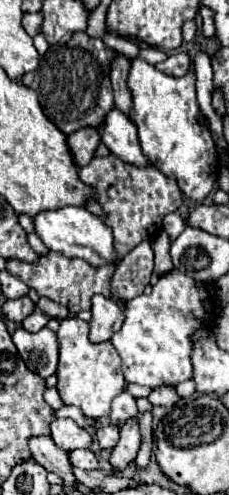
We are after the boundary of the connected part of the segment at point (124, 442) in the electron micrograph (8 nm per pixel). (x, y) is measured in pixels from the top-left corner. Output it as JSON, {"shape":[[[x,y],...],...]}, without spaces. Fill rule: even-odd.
{"shape":[[[131,418],[123,428],[121,428],[121,438],[117,442],[117,446],[111,452],[111,466],[115,472],[125,470],[131,462],[135,462],[137,452],[139,452],[139,444],[141,444],[141,436],[139,436],[139,428],[137,428],[137,418]]]}

